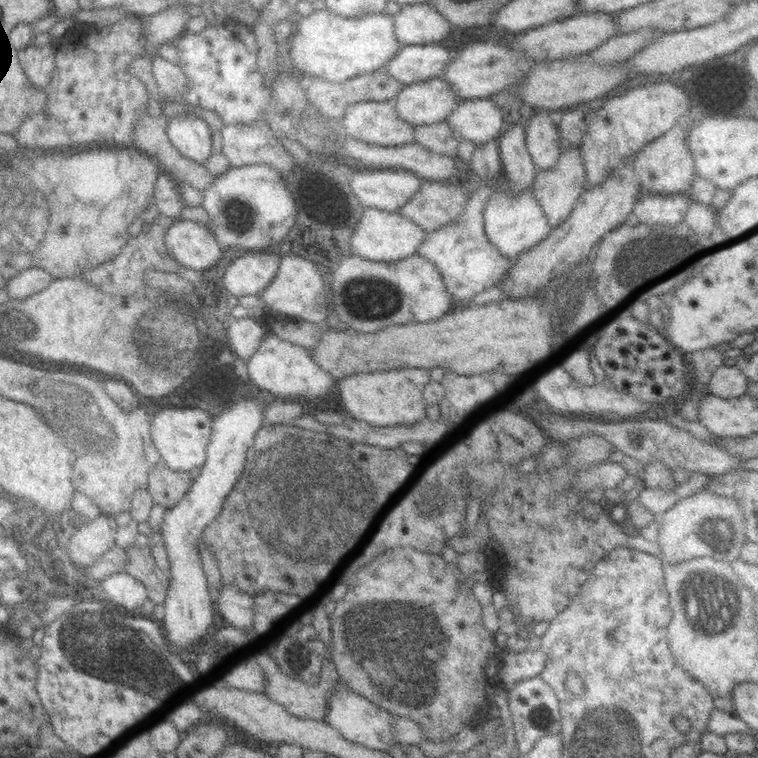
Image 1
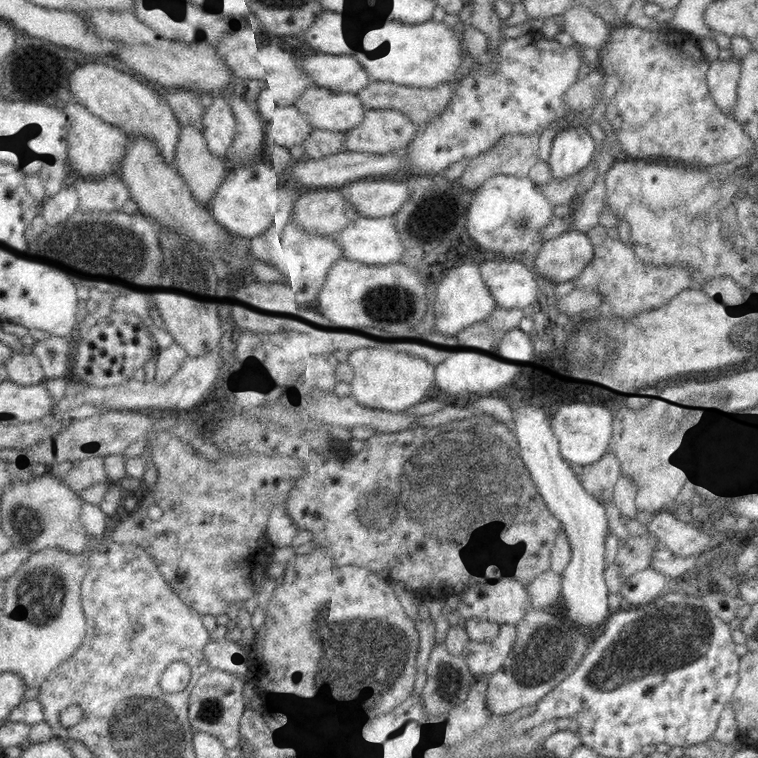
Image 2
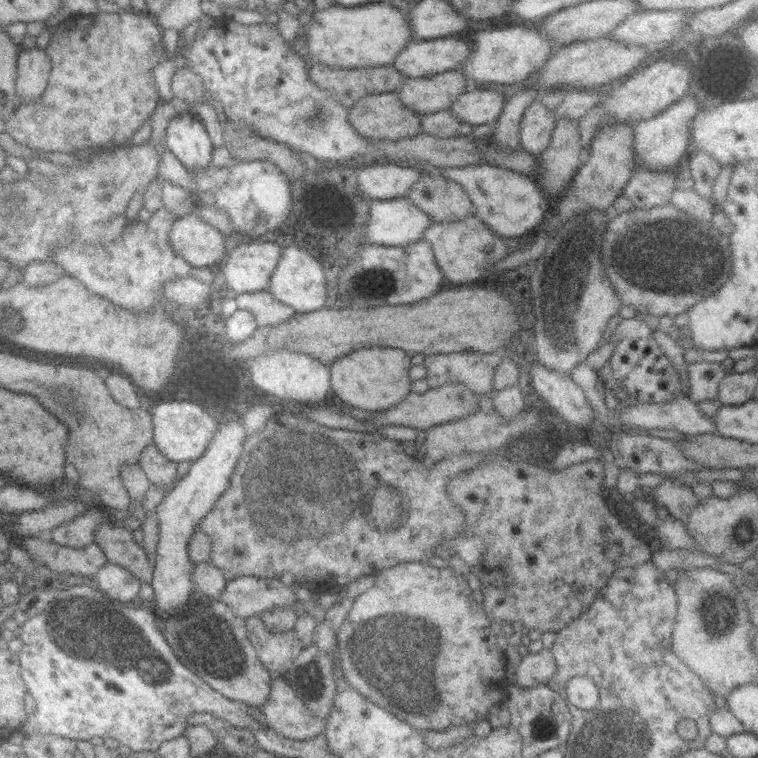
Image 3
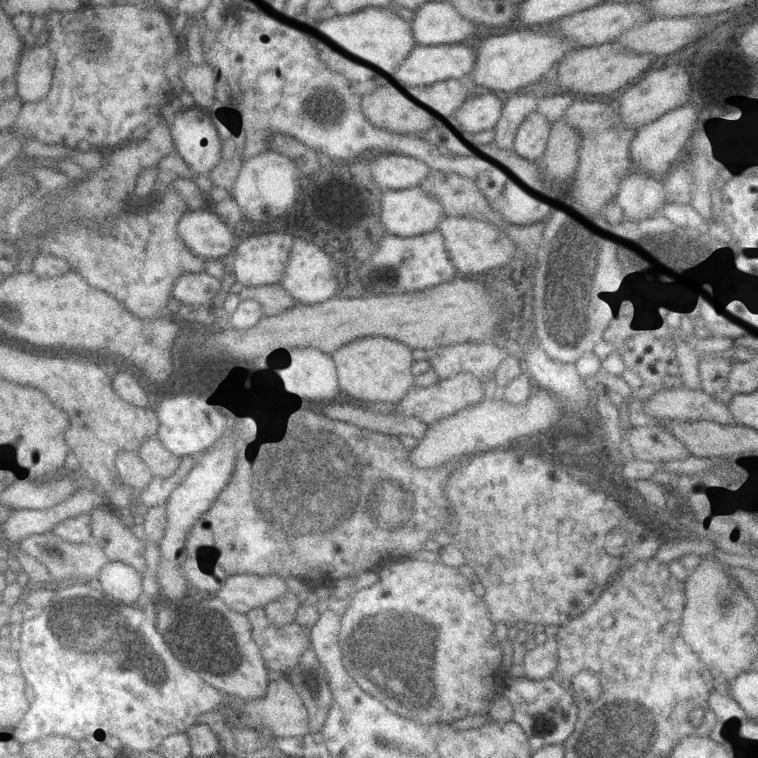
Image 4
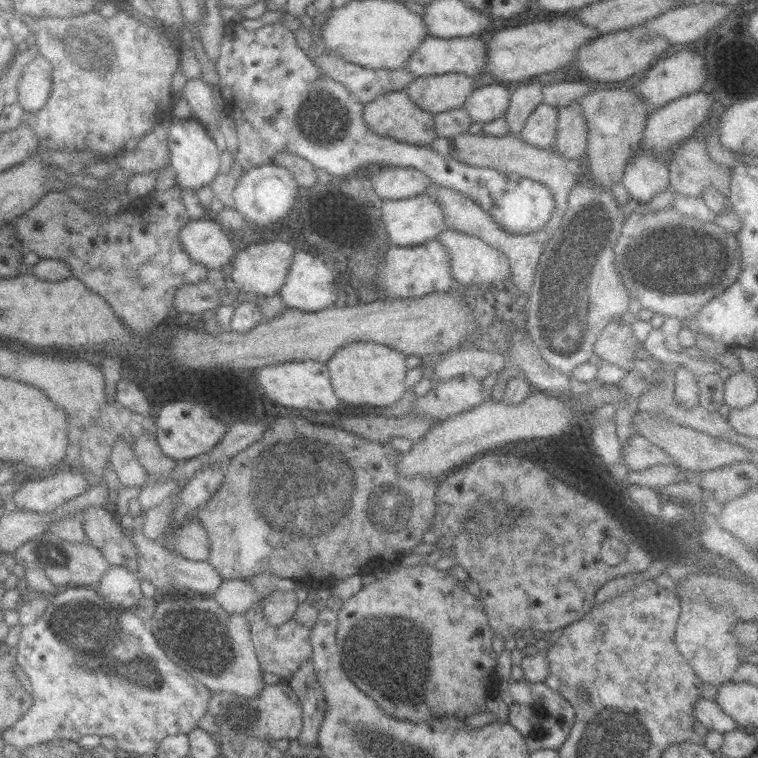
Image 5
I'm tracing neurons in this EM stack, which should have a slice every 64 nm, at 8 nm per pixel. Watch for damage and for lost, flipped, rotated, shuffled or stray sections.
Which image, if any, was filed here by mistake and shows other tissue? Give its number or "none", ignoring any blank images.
none

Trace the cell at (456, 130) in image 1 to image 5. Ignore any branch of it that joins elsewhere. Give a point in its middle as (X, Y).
(487, 103)

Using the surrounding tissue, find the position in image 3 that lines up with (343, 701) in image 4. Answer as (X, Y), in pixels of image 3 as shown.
(342, 703)

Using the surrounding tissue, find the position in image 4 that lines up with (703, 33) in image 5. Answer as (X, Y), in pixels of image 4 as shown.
(697, 43)

